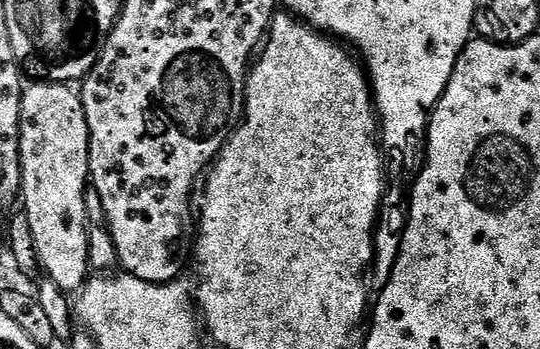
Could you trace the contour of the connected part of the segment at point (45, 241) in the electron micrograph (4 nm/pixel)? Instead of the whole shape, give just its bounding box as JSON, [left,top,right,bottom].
[20,82,90,293]

